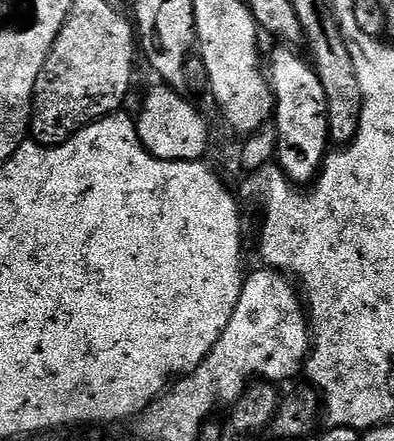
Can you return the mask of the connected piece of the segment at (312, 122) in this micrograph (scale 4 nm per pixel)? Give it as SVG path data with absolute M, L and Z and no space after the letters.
M285 44L274 45L273 55L269 62L273 67L267 70L267 81L271 87L271 122L277 132L277 149L275 151L276 165L280 166L285 177L294 184L312 183L321 172L321 164L325 155L330 153L329 129L327 128L327 96L323 93L323 84L313 71L313 63L308 57L300 58L292 54L290 47Z

